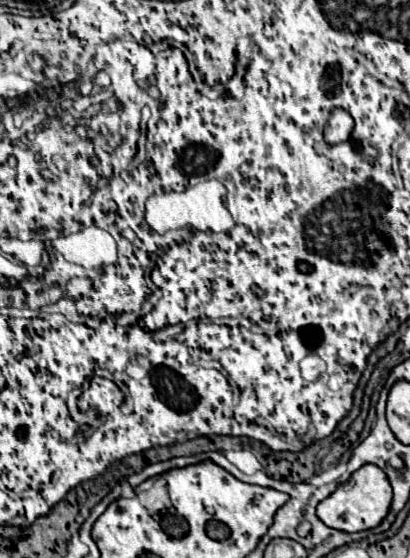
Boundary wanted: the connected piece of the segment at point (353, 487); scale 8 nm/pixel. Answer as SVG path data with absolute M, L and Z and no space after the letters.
M363 465L351 475L349 481L341 483L335 493L331 493L325 501L317 505L317 517L331 529L357 533L377 527L387 517L391 501L393 501L393 491L387 475L375 465Z

